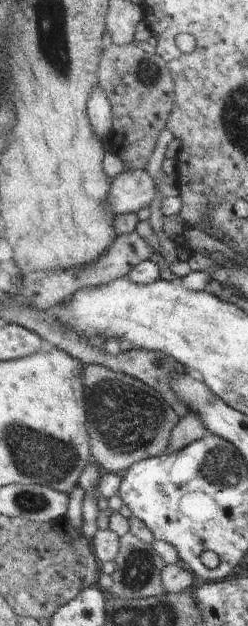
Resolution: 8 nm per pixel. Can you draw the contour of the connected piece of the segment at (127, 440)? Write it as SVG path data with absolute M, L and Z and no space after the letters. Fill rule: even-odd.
M104 365L84 366L87 428L95 462L109 473L123 474L135 462L157 457L166 451L171 432L178 424L175 410L146 383L113 371ZM120 404L128 404L122 408Z

